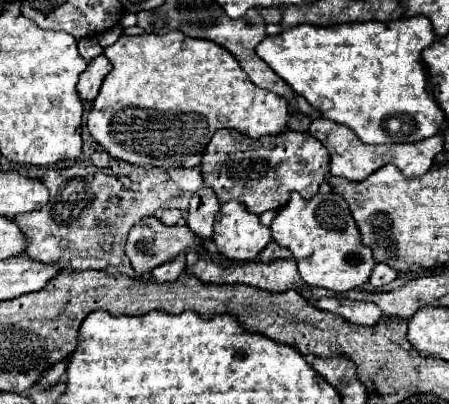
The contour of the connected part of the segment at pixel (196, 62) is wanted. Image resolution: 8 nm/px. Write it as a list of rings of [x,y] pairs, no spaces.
[[[171,31],[167,35],[121,35],[117,43],[105,49],[113,71],[103,79],[101,91],[93,101],[87,117],[87,129],[93,139],[115,159],[137,167],[195,167],[217,129],[229,127],[243,135],[259,139],[263,135],[277,135],[289,123],[287,101],[275,93],[259,89],[245,75],[237,59],[221,45],[205,39],[193,39],[185,33]]]

